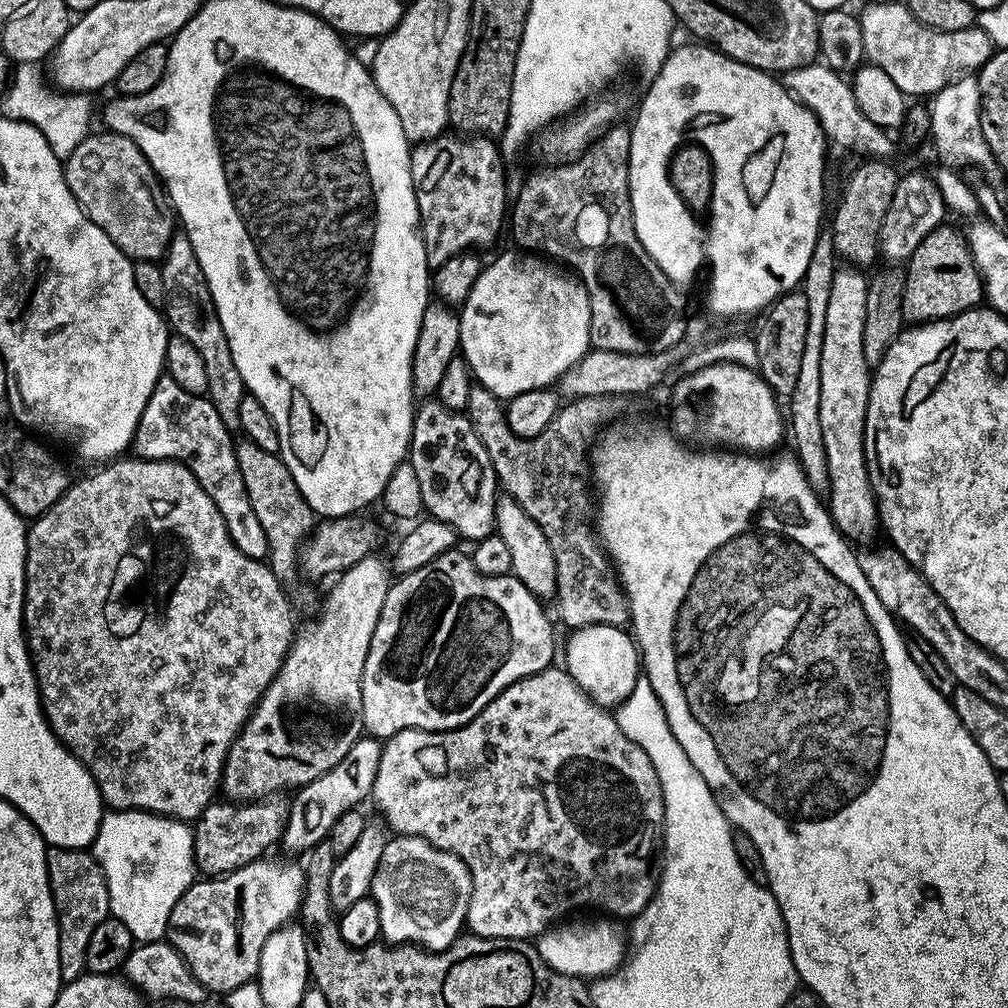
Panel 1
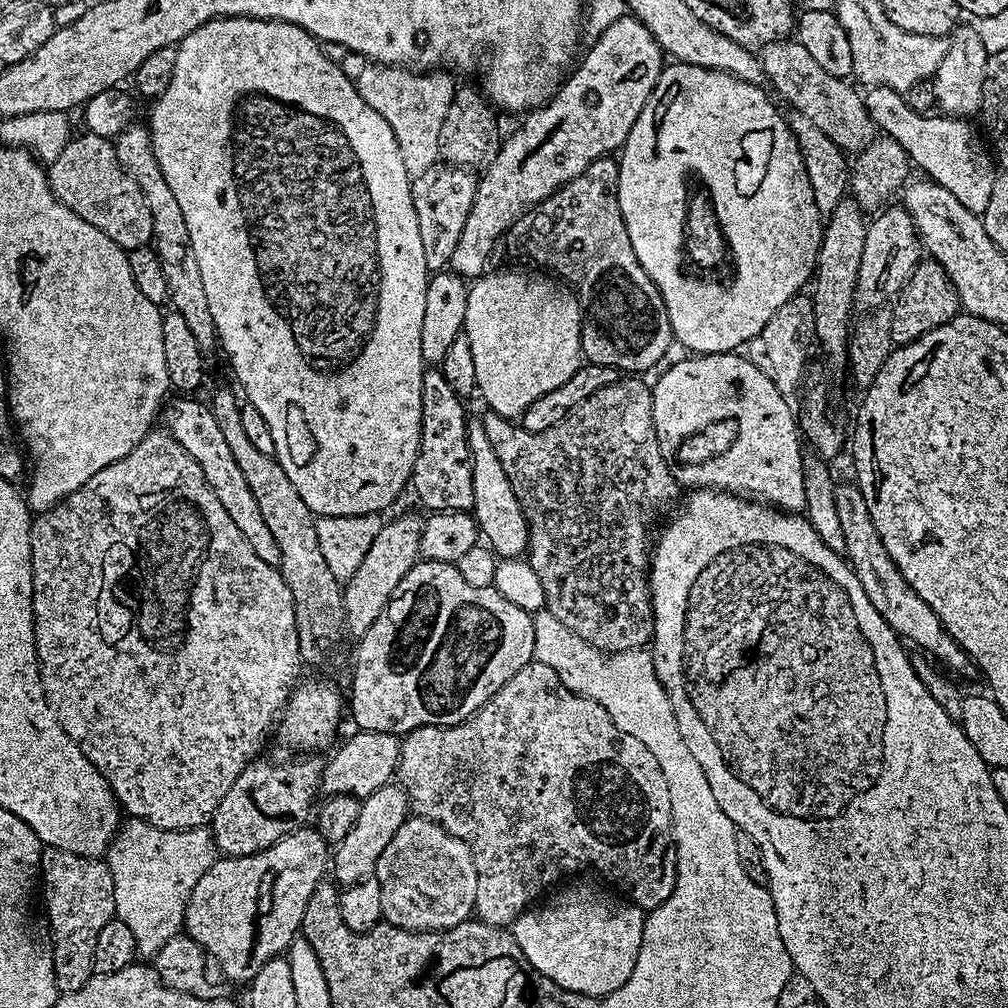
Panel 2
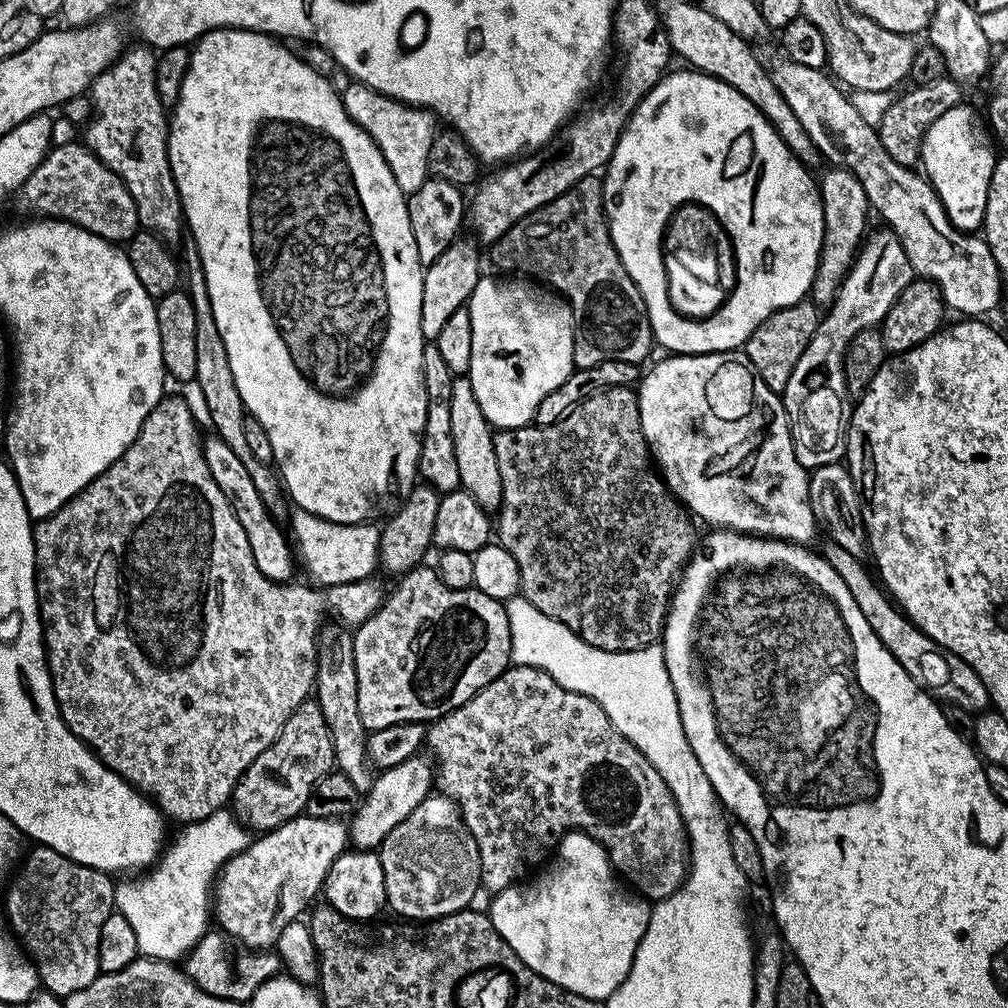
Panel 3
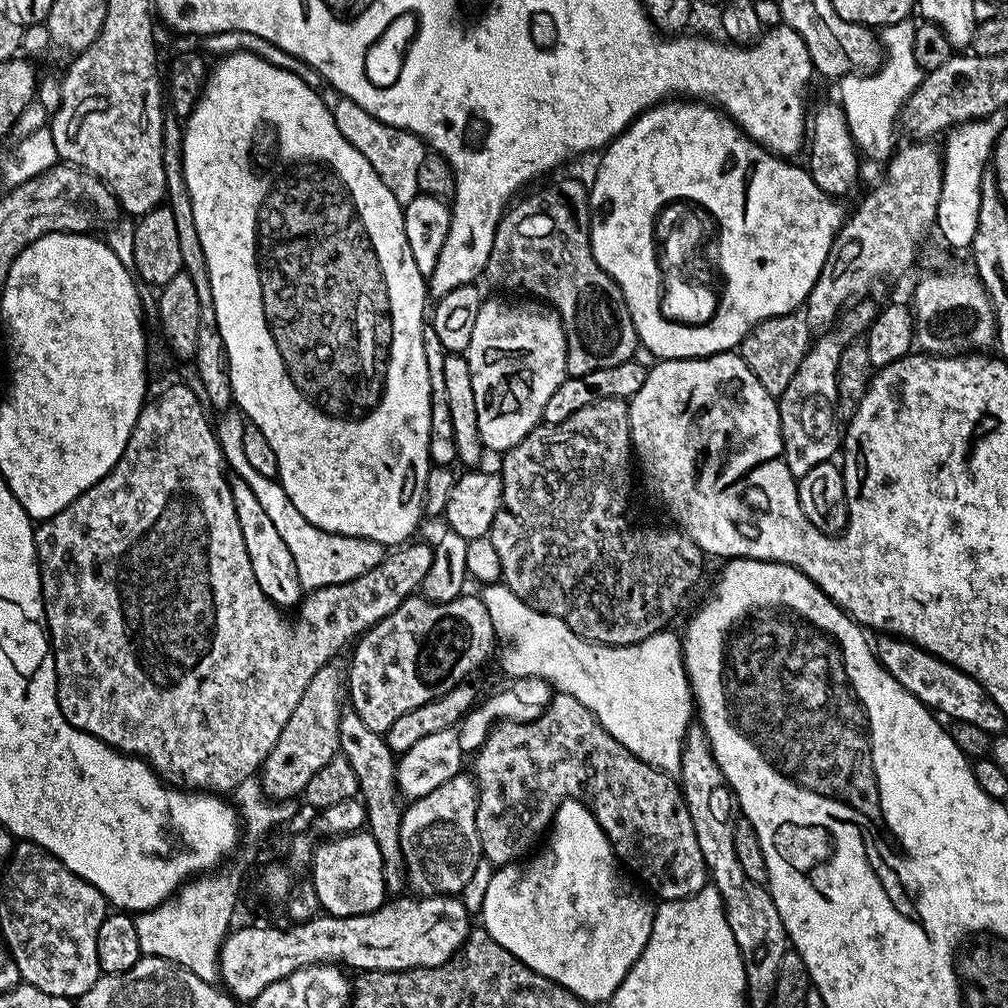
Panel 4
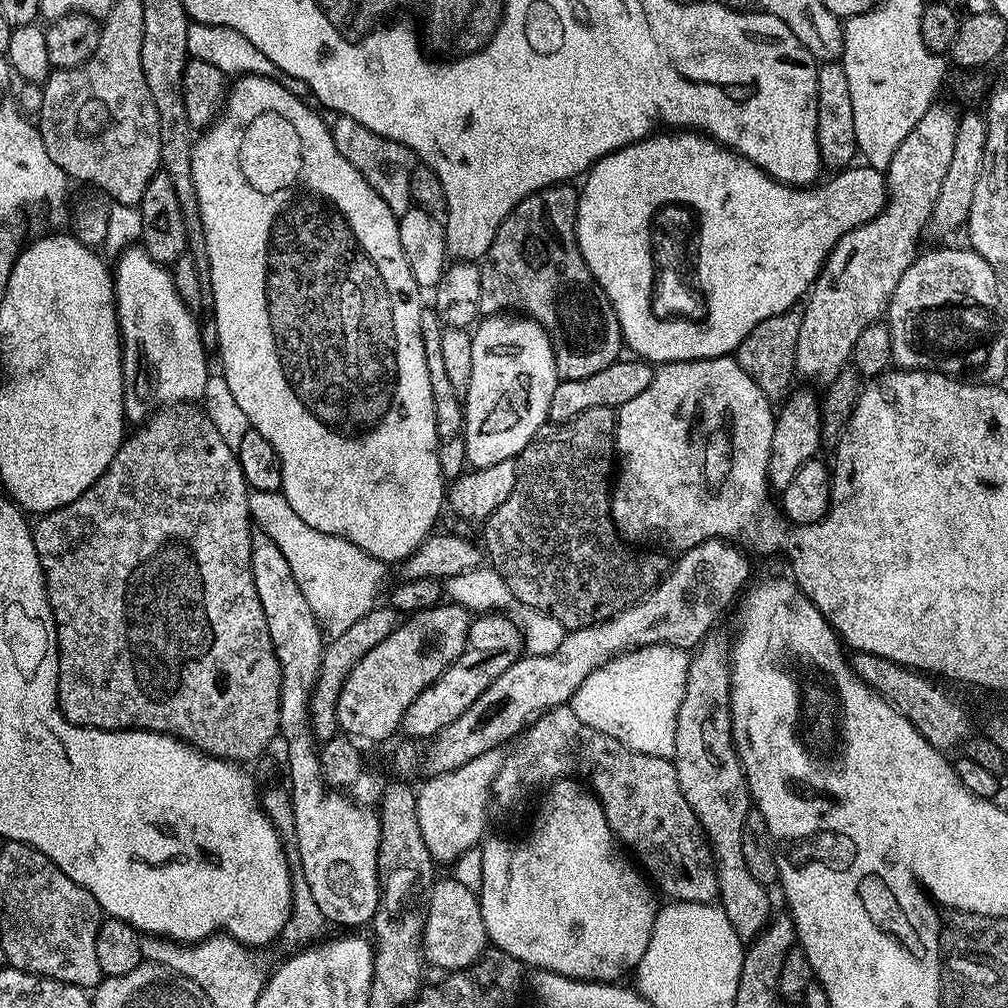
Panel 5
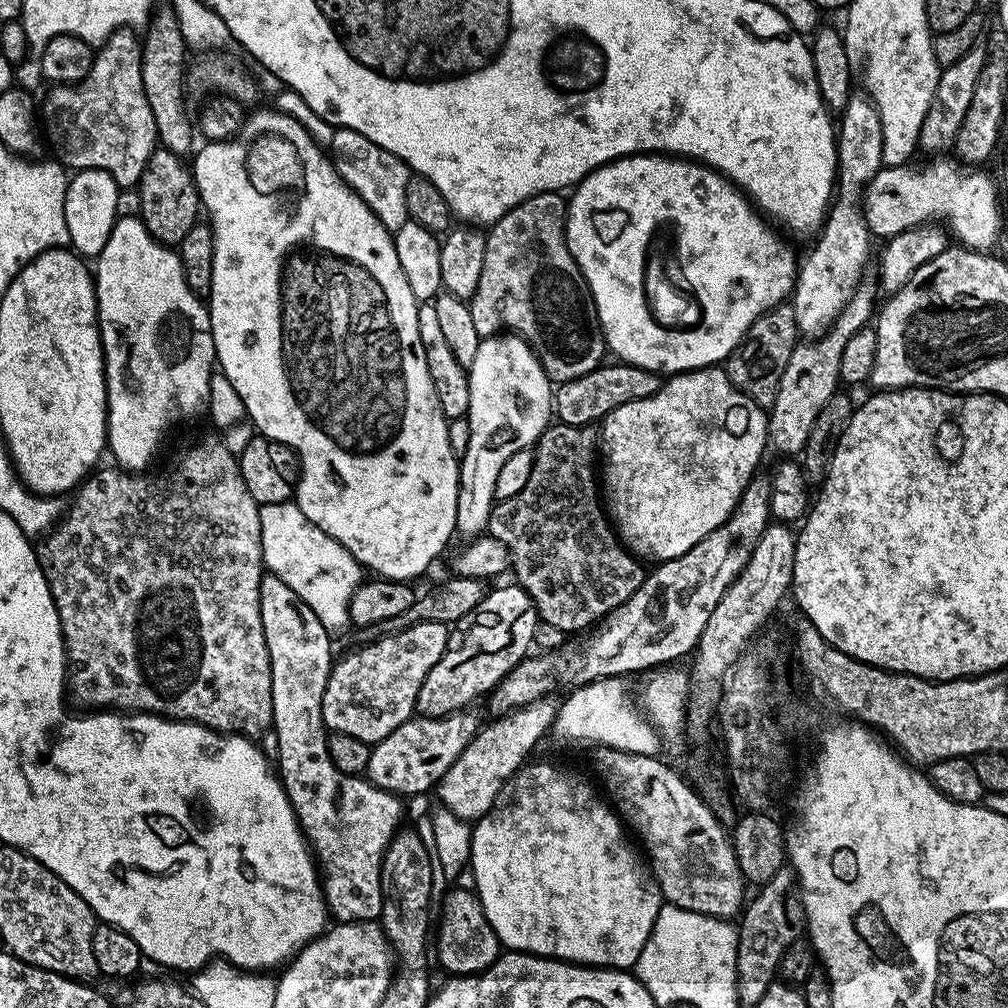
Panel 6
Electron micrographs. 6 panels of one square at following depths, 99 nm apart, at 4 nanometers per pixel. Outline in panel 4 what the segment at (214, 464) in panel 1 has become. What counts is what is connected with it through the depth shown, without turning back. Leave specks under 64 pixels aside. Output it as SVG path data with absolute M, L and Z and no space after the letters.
M236 478L231 481L231 486L238 526L242 526L242 538L246 542L246 554L250 554L250 566L254 566L254 578L258 578L262 594L266 594L266 598L270 598L270 602L274 602L282 610L295 609L302 599L302 587L289 547L282 542L277 527L246 482Z

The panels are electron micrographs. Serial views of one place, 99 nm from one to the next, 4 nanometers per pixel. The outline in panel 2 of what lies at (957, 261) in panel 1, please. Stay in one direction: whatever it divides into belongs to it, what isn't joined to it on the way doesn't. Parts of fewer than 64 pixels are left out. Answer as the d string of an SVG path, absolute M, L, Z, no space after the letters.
M931 258L921 259L912 271L912 277L891 301L890 307L890 338L896 346L917 340L922 334L950 322L961 311L960 295L956 293L952 279L944 272L941 264Z

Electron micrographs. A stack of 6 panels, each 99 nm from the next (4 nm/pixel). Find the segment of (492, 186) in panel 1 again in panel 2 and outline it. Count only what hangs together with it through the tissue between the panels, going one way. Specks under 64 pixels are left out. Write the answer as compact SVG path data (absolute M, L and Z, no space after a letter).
M437 162L430 170L411 181L414 214L418 214L418 234L422 234L422 254L429 273L435 274L448 268L448 259L458 246L458 234L466 226L466 214L474 202L477 177L467 168Z

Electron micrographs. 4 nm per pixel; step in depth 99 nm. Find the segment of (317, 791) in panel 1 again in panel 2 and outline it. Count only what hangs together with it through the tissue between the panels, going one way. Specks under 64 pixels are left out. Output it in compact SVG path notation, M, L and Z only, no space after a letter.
M353 731L353 736L333 754L327 757L324 773L320 776L320 788L334 796L366 797L382 786L393 783L400 761L401 737L395 732Z

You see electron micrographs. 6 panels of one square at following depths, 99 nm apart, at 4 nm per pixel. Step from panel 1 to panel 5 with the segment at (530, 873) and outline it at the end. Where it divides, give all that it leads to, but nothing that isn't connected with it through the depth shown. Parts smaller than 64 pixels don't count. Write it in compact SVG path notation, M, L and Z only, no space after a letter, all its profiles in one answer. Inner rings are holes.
M568 704L551 708L549 712L542 714L542 718L538 718L529 728L524 729L518 742L513 743L511 748L512 753L509 751L505 755L492 783L490 804L495 811L497 808L500 812L512 812L515 808L522 807L536 791L539 793L558 780L579 778L600 801L613 836L635 857L639 867L647 873L651 883L661 893L664 891L673 901L688 901L694 904L707 904L717 899L716 860L712 857L694 810L690 810L690 802L682 798L682 790L676 777L676 765L671 759L647 756L633 748L627 748L625 744L618 742L618 738L610 738L610 734L584 724L582 718L578 718L578 714L574 714L574 710ZM672 844L689 844L689 856L685 860L680 856L672 860Z

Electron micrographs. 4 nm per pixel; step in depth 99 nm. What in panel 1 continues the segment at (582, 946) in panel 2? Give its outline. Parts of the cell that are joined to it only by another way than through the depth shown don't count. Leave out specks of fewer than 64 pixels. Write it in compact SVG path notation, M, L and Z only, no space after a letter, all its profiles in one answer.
M615 919L576 920L573 924L560 922L538 937L535 946L550 968L567 976L599 978L609 976L626 959L626 932Z

